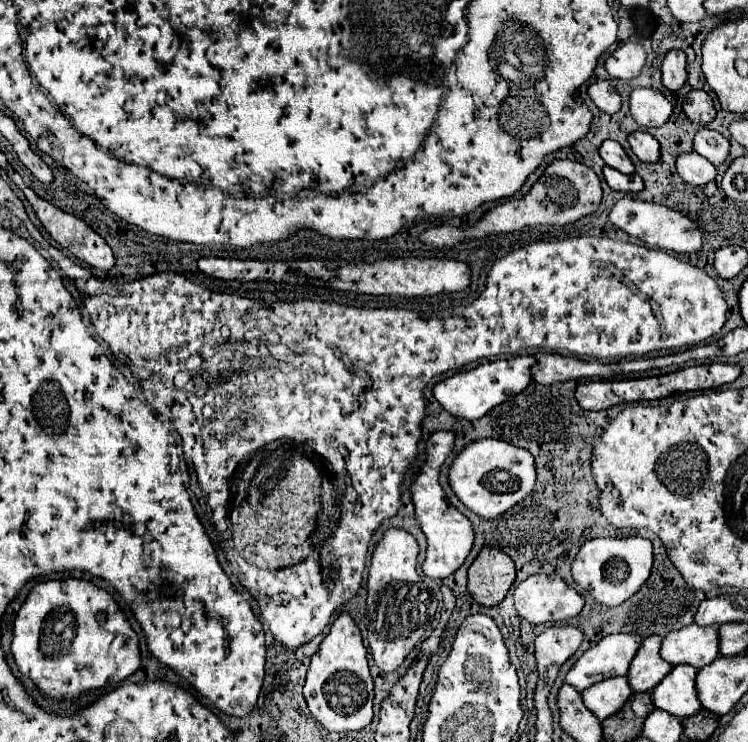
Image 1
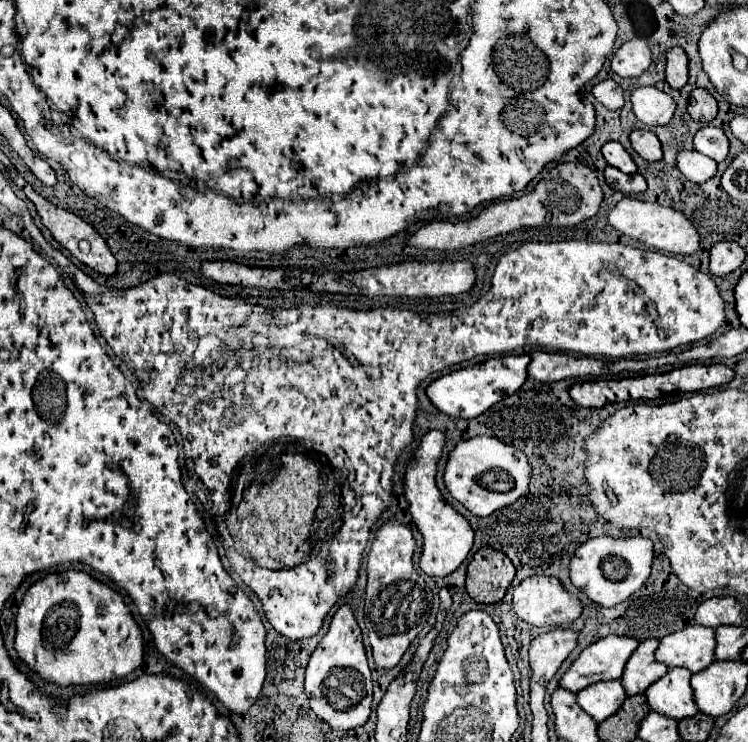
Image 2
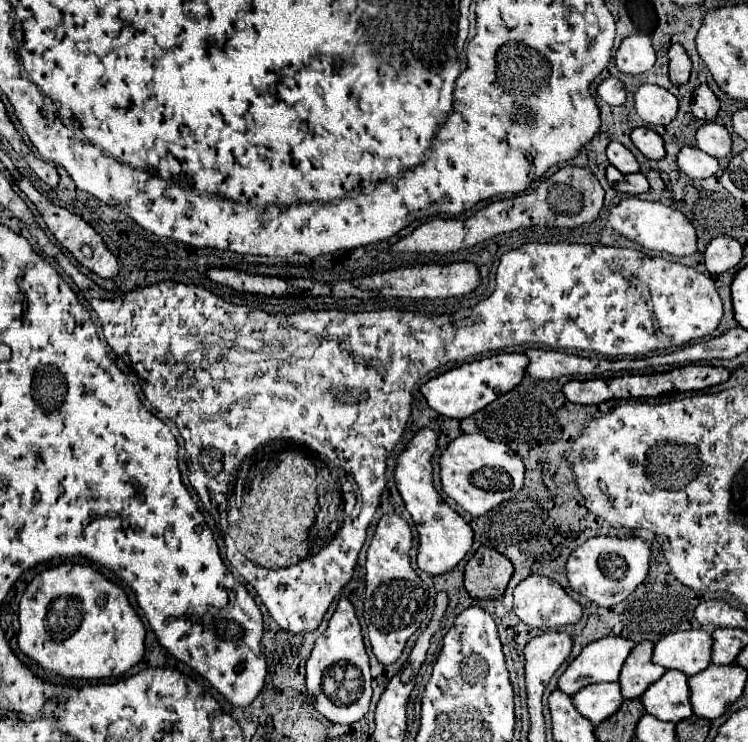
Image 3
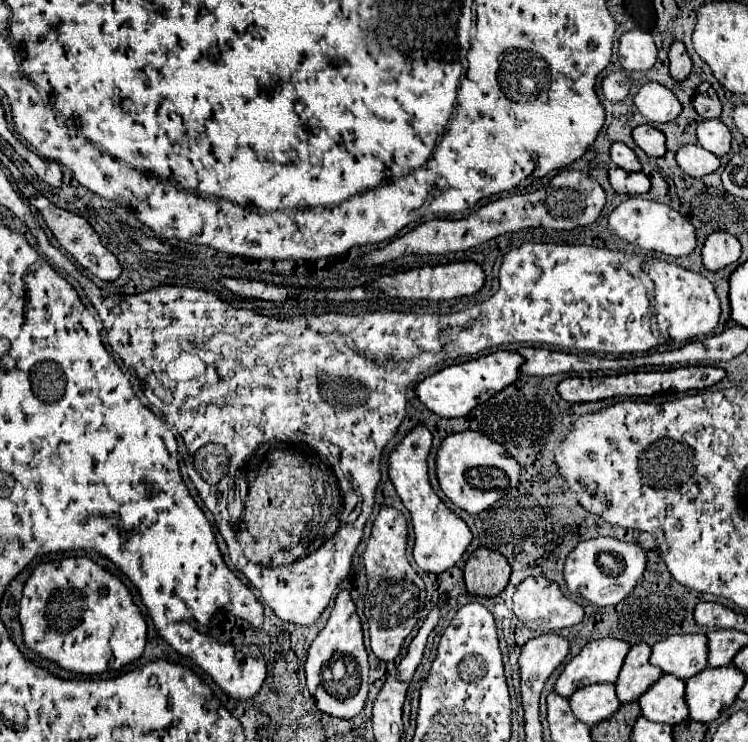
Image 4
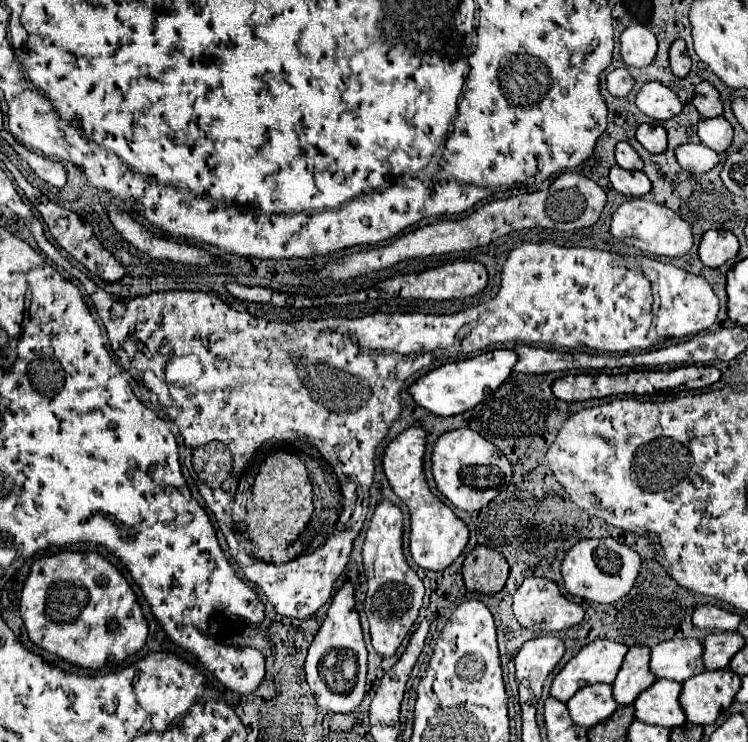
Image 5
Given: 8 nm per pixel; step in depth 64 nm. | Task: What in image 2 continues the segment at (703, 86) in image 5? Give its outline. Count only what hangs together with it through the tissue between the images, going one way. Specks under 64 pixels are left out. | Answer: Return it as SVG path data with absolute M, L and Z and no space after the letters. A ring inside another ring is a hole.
M696 88L690 94L690 102L688 102L688 114L698 120L698 122L712 122L718 114L718 102L716 98L704 90L704 88Z

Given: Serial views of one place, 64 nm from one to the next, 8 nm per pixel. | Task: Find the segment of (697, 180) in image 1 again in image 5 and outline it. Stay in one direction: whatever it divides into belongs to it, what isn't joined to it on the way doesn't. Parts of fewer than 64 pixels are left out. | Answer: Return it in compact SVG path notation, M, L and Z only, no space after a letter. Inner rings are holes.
M690 142L690 144L678 146L676 160L684 170L688 170L692 174L700 174L700 172L712 170L718 164L718 154L704 144Z

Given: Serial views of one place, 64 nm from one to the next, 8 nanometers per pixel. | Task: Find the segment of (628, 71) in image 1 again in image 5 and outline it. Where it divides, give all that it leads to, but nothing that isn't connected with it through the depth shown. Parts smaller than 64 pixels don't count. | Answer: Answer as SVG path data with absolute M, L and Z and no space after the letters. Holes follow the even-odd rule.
M630 24L622 36L622 58L626 62L626 66L648 66L652 64L654 56L656 56L656 36L652 34L650 28L642 26L642 24Z

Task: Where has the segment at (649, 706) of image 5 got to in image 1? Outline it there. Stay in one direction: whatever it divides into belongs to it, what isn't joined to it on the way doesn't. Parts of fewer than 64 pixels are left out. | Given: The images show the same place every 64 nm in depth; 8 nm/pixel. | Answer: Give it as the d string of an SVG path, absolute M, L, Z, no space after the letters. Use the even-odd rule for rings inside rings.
M680 664L674 666L662 682L658 682L652 690L652 704L676 718L688 718L702 710L698 694L696 694L696 670L692 666Z

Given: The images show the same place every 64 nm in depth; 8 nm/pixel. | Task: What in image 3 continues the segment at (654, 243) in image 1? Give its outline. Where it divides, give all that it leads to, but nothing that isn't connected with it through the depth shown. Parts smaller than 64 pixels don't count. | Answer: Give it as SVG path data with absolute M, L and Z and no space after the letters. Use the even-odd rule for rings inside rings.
M624 198L618 206L614 206L610 210L608 216L610 226L626 236L628 240L654 250L654 252L666 252L672 256L688 256L692 252L696 252L696 230L694 226L684 218L682 212L672 210L670 206L664 206L662 202L648 202L648 200L640 200L640 198Z

